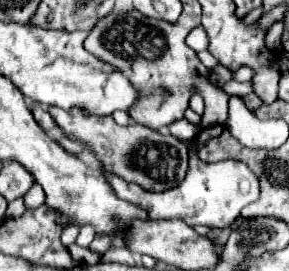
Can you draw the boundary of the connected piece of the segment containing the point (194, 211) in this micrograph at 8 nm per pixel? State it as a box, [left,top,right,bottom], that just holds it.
[108,146,260,228]

